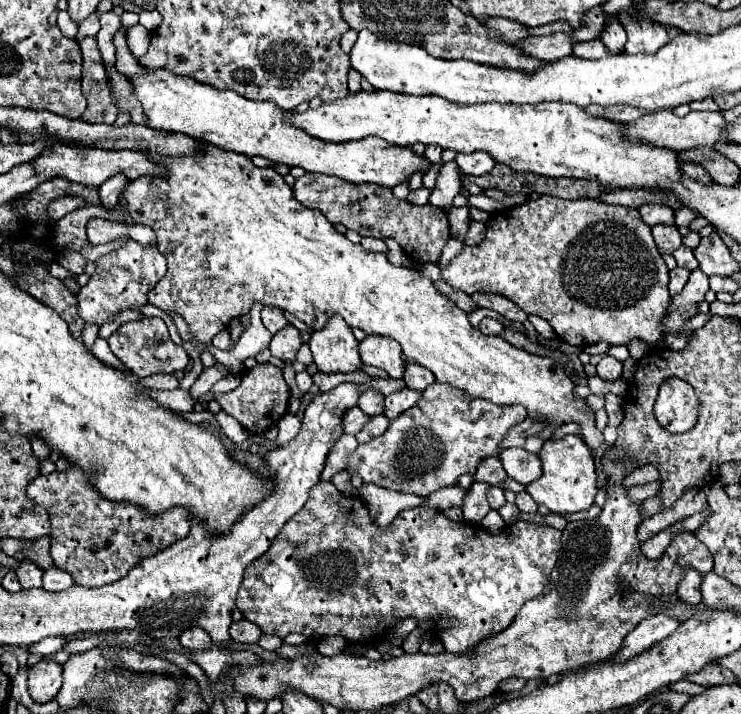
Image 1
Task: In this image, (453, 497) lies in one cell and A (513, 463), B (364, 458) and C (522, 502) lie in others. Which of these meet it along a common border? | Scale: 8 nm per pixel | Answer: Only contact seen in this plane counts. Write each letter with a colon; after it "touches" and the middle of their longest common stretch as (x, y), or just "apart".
A: apart
B: touches (441, 488)
C: apart

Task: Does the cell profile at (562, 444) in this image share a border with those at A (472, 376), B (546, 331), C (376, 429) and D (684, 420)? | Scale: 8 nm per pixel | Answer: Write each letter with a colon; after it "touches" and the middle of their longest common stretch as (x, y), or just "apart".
A: touches (586, 444)
B: apart
C: apart
D: apart

